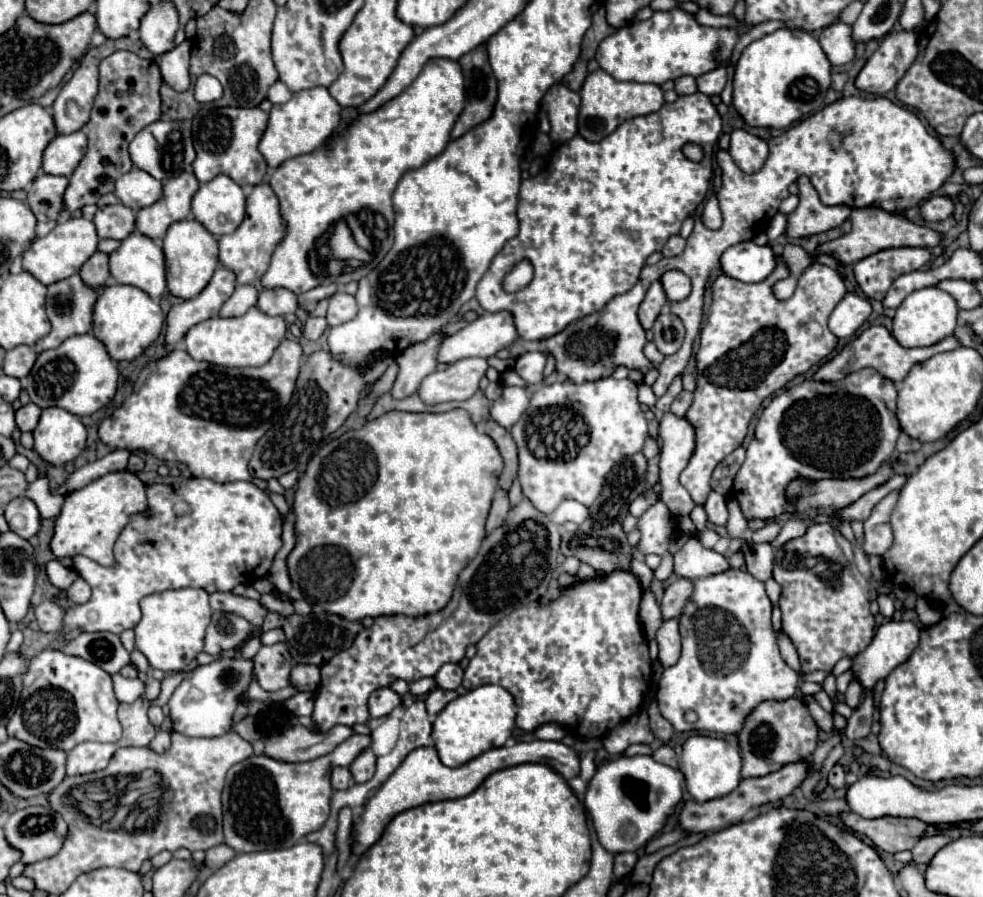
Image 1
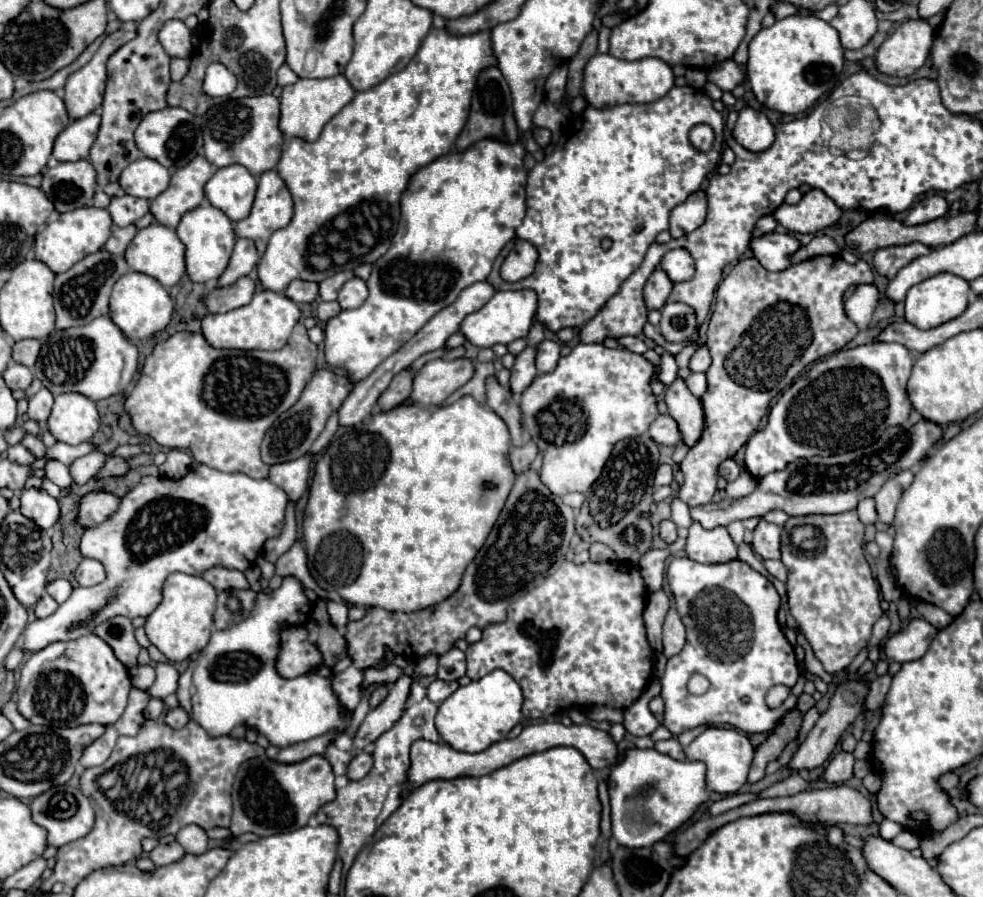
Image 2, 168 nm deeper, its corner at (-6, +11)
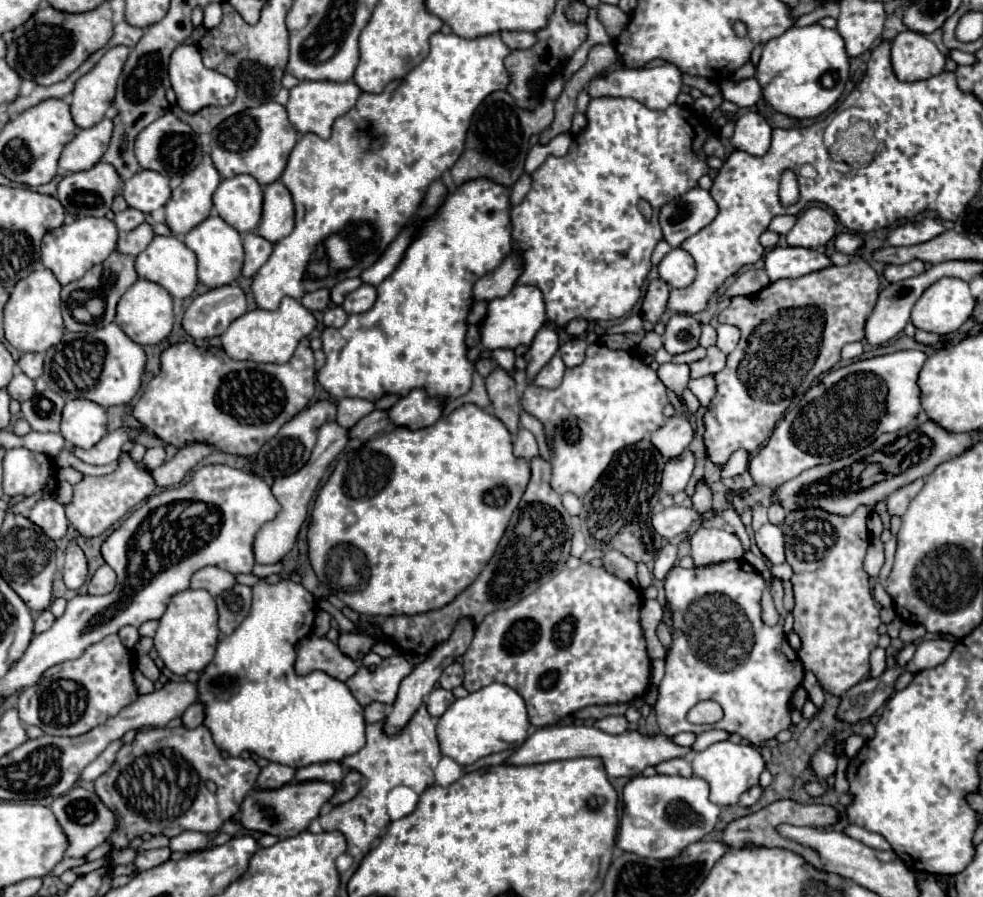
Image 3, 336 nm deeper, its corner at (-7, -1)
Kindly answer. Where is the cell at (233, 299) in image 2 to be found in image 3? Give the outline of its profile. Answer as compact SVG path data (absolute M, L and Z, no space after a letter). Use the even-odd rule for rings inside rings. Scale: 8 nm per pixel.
M220 286L200 294L186 308L184 332L194 340L222 336L222 332L246 312L246 296L238 286Z

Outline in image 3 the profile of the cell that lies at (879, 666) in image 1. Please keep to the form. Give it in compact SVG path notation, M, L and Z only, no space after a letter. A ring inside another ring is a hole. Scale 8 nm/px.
M934 638L934 640L924 640L918 644L918 650L914 658L906 664L908 672L918 672L924 668L934 668L942 664L954 650L958 640L946 640L946 638Z

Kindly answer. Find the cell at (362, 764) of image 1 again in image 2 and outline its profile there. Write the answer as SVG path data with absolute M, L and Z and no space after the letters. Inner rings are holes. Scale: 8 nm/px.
M361 752L351 760L349 770L347 770L347 778L349 780L361 780L369 774L371 768L373 768L373 756L369 752Z

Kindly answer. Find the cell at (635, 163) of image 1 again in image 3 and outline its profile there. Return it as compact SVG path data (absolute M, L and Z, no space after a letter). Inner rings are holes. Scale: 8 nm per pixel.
M602 96L602 98L592 98L588 108L586 108L586 118L588 118L588 126L584 128L582 134L574 136L568 154L562 158L556 156L548 156L544 160L542 166L538 166L538 170L530 176L532 178L532 186L530 192L526 194L526 198L512 208L512 240L514 240L514 248L522 248L522 260L524 260L524 270L522 276L518 278L516 284L534 284L542 290L544 294L544 302L546 302L546 314L548 320L554 322L556 326L566 326L572 318L586 318L586 320L616 320L622 318L624 314L628 314L632 310L632 306L638 302L640 298L640 288L642 282L646 278L646 274L650 272L650 254L654 250L654 246L662 240L662 230L658 224L658 212L660 206L666 204L668 200L682 196L684 192L688 192L690 188L698 186L698 178L702 174L708 174L708 162L706 162L706 154L702 150L704 138L710 134L706 132L702 126L700 130L696 130L698 122L694 122L692 118L684 118L684 110L678 104L668 106L666 110L650 110L644 104L632 100L632 98L612 98L612 96ZM644 198L650 202L652 206L652 216L650 220L646 220L640 210L638 210L638 200Z

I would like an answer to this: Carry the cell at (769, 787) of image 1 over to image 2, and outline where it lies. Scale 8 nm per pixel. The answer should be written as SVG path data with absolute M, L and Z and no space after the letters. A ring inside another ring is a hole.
M853 676L853 678L849 678L847 682L839 684L835 696L833 696L831 702L829 702L827 712L821 714L821 718L817 720L817 724L813 726L813 730L807 734L807 738L803 740L803 744L799 746L799 750L793 754L793 758L791 758L791 762L787 764L787 768L799 772L799 770L813 770L813 768L821 766L821 764L831 756L831 752L835 750L835 746L837 746L841 734L845 732L845 728L863 712L865 694L867 694L867 686L865 686L863 680L857 678L857 676Z

